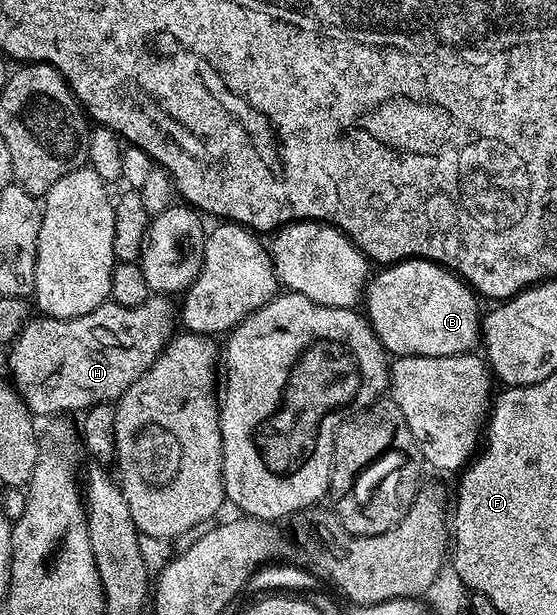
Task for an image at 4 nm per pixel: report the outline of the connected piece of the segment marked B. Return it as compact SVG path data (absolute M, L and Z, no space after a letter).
M407 258L378 270L381 271L376 271L365 287L363 313L386 352L398 358L430 358L468 354L478 349L483 310L477 307L479 298L473 287L452 270L426 258Z

